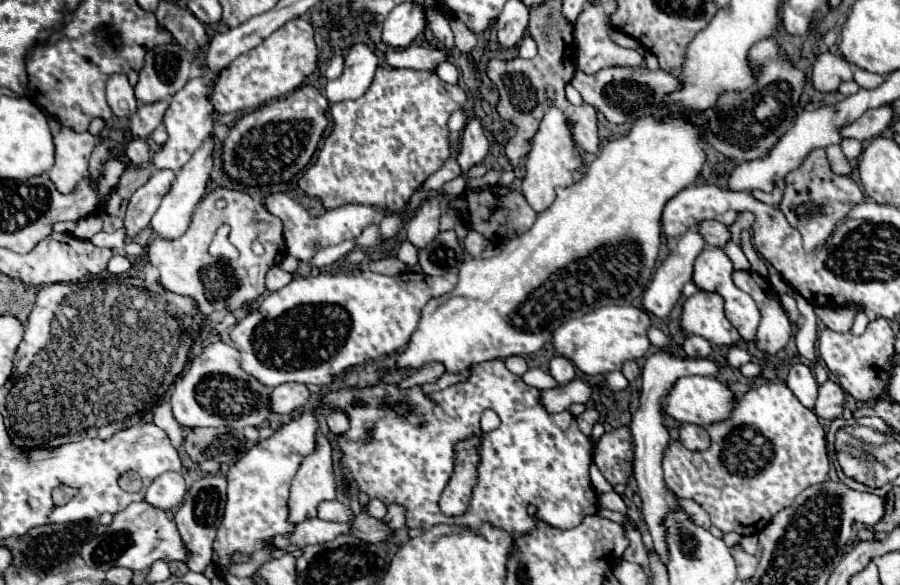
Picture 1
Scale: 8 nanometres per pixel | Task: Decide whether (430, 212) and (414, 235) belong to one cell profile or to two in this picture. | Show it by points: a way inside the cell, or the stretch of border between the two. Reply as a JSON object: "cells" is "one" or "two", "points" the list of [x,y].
{"cells":"one","points":[[420,224]]}

